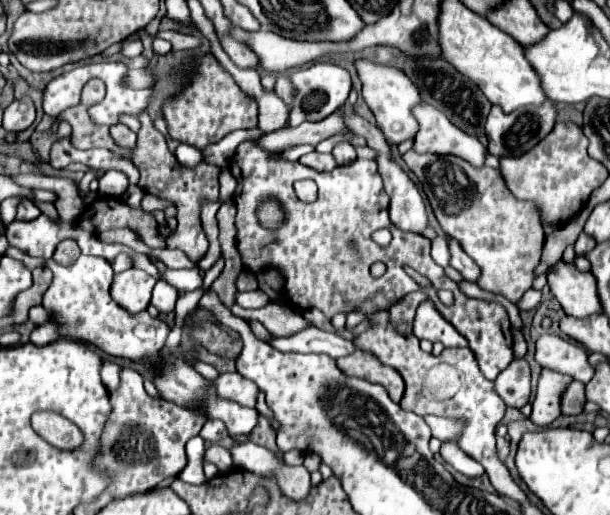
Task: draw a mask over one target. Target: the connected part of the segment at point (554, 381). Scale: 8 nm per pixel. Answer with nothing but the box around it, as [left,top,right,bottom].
[529,370,571,426]

